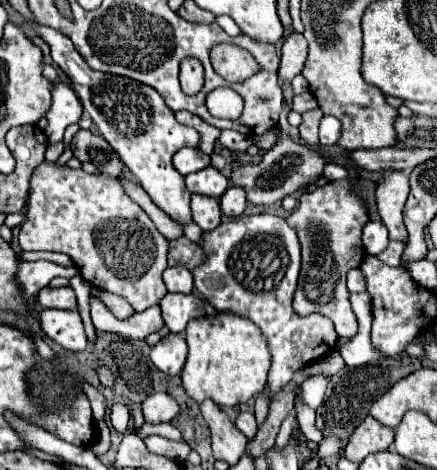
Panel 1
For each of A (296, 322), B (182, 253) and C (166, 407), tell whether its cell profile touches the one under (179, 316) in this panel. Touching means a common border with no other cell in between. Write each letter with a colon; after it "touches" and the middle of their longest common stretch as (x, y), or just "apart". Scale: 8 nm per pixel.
A: touches (209, 303)
B: apart
C: apart

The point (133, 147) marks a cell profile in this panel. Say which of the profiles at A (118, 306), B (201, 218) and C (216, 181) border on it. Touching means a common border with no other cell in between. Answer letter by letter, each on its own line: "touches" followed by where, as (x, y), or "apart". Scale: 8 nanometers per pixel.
A: apart
B: touches (190, 207)
C: touches (187, 186)

